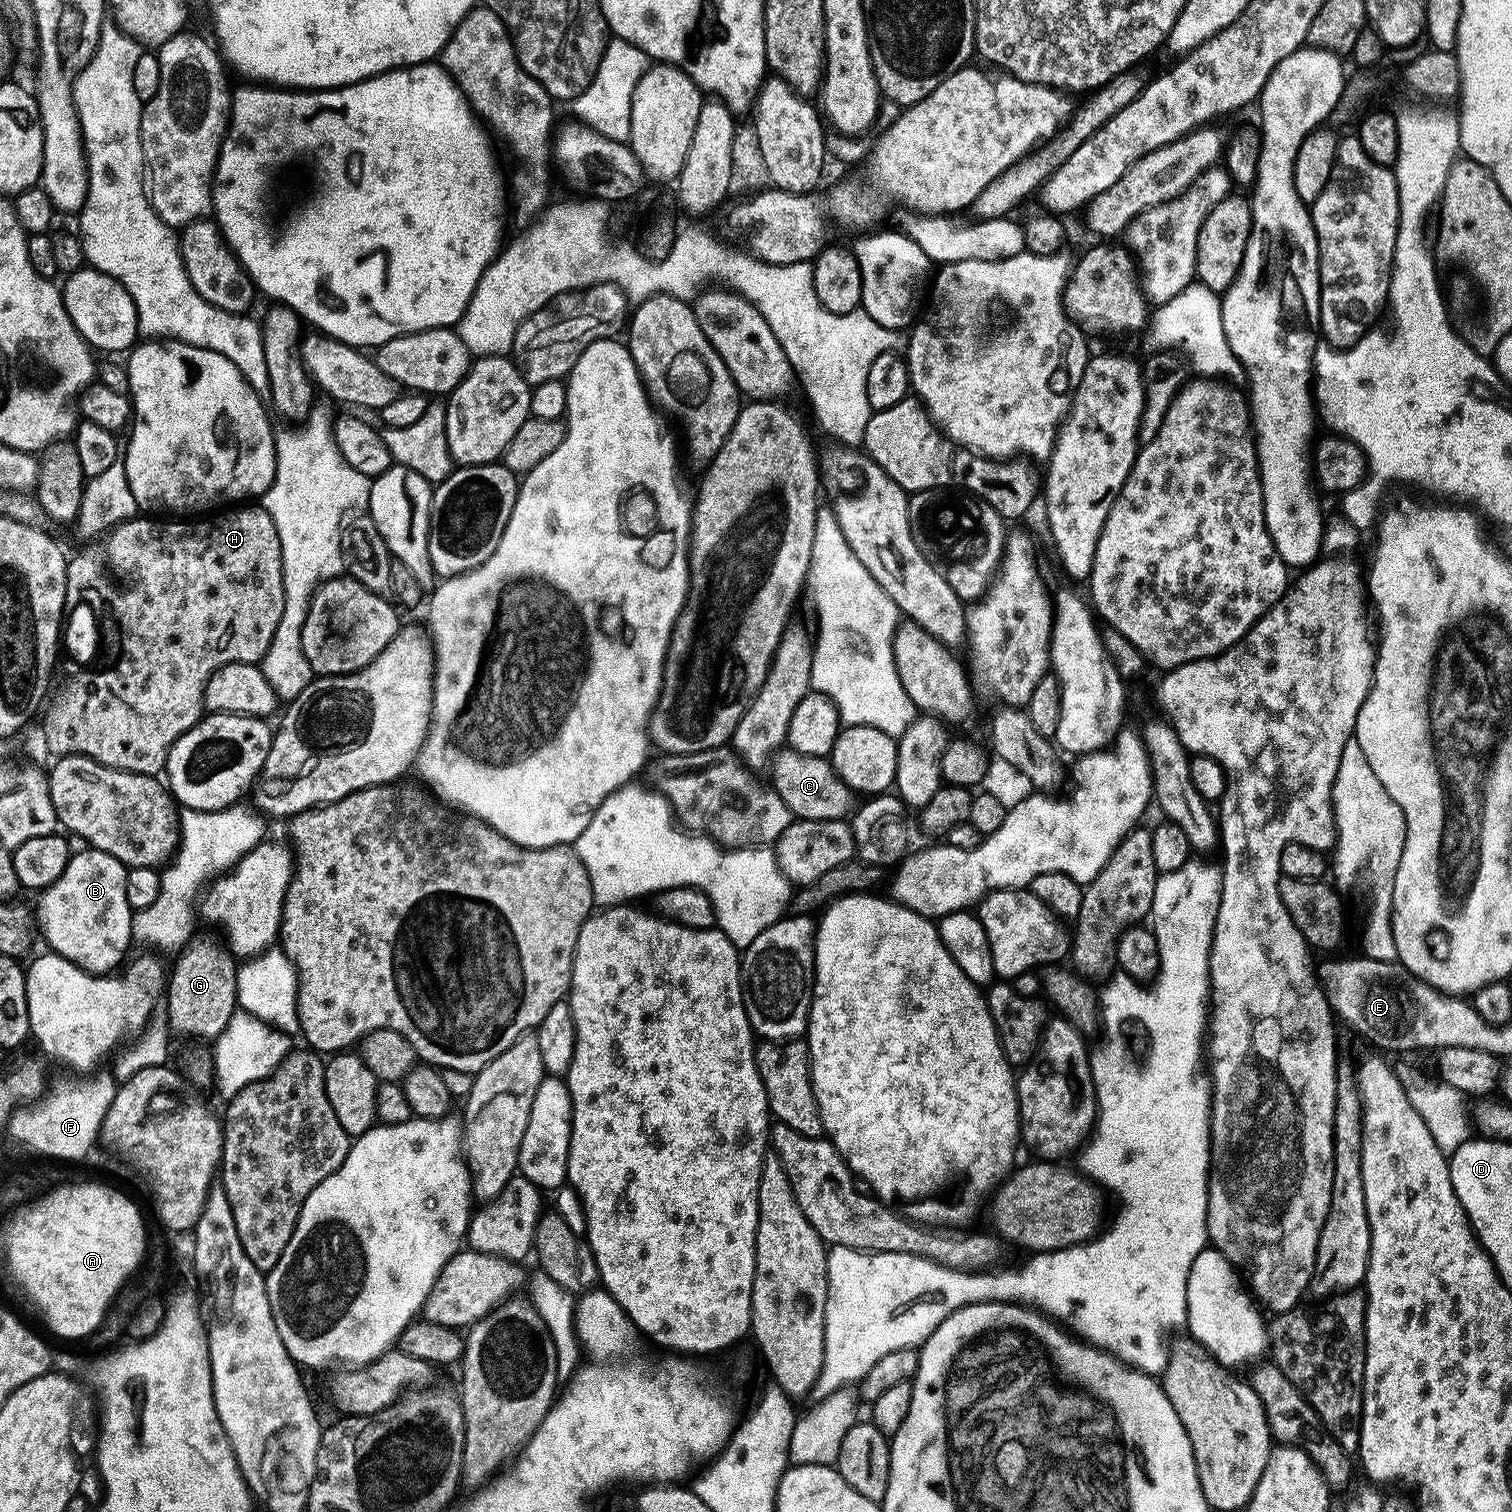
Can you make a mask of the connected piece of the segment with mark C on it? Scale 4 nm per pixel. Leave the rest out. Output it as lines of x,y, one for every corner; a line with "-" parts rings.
782,750
774,758
773,770
772,776
776,782
774,789
793,817
801,820
843,820
853,811
852,790
839,780
825,757
806,756
791,750

